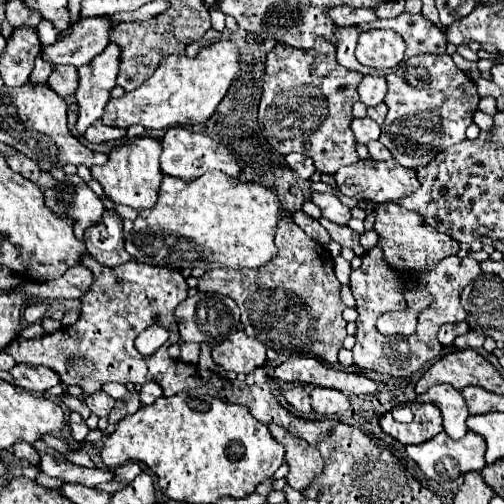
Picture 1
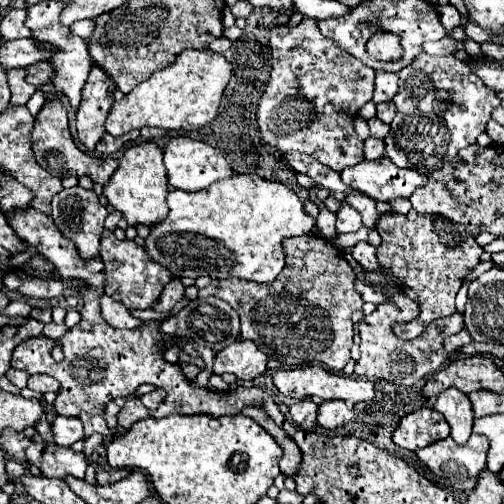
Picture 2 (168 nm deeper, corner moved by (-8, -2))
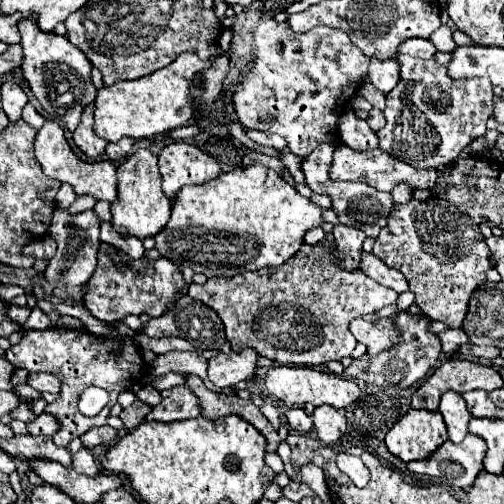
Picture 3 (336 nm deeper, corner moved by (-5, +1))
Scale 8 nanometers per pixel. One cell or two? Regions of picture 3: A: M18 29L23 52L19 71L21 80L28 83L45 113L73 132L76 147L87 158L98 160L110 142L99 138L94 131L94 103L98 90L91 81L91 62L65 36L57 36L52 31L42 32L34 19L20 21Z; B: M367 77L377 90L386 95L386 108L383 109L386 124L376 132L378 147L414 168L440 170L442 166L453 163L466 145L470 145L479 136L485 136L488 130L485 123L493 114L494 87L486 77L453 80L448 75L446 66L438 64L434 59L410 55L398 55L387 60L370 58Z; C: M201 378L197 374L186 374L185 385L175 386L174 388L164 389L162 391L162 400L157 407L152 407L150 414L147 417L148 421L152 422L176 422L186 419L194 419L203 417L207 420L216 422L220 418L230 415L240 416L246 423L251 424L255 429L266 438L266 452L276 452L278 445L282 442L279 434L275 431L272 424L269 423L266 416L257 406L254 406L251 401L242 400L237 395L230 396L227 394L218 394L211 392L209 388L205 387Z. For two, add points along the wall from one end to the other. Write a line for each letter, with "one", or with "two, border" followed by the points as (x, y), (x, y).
A: two, border (93, 104), (91, 103), (83, 110), (74, 132)
B: two, border (396, 57), (399, 64), (399, 78), (396, 85), (385, 94)
C: two, border (185, 385), (196, 397), (200, 416)

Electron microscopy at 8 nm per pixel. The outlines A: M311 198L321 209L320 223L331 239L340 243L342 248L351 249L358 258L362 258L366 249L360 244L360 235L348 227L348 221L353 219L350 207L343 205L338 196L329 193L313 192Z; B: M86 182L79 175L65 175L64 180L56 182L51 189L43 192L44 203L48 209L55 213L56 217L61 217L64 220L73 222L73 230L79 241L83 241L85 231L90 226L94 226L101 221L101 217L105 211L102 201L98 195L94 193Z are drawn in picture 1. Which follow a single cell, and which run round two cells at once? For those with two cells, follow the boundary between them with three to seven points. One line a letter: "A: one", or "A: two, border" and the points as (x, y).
A: two, border (321, 217), (323, 216), (332, 222), (347, 226)
B: one

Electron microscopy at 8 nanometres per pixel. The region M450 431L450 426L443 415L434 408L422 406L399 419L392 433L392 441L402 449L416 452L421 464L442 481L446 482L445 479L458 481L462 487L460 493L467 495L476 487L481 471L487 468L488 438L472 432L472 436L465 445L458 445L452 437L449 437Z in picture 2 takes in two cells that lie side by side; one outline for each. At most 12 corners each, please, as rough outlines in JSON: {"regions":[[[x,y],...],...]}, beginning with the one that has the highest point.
{"regions":[[[422,406],[399,419],[392,441],[416,452],[446,439],[450,426]],[[472,432],[418,449],[421,464],[460,493],[476,487],[487,468],[488,438]]]}

